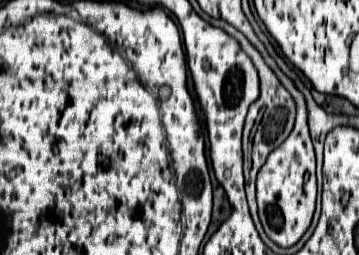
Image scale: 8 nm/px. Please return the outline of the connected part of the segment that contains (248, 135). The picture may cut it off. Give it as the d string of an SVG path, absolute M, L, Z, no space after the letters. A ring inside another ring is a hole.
M225 22L223 30L227 34L233 34L239 44L245 48L245 52L251 56L255 68L259 70L259 78L261 78L261 96L259 100L249 108L249 114L247 114L247 122L245 122L245 130L243 130L243 144L249 146L251 150L251 158L247 158L247 170L245 176L251 178L249 184L253 184L253 178L255 174L259 172L259 168L265 164L269 152L273 152L285 138L287 138L287 132L293 130L293 118L295 118L295 102L291 98L291 94L285 90L285 86L277 80L277 76L273 74L273 70L265 64L265 60L261 58L261 54L257 52L257 48L237 30L237 28L231 28L231 24Z

